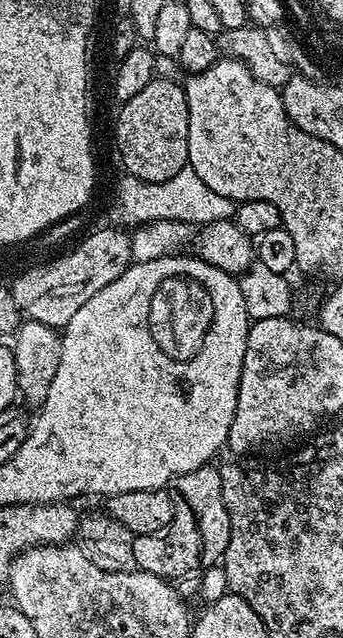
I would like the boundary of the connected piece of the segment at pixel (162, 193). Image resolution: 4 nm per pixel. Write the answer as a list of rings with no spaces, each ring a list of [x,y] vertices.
[[[189,166],[171,179],[160,183],[139,180],[129,174],[124,174],[122,178],[113,199],[114,222],[121,227],[138,227],[156,220],[179,220],[201,227],[221,220],[230,220],[236,213],[237,203],[229,196],[218,195],[212,191]]]

